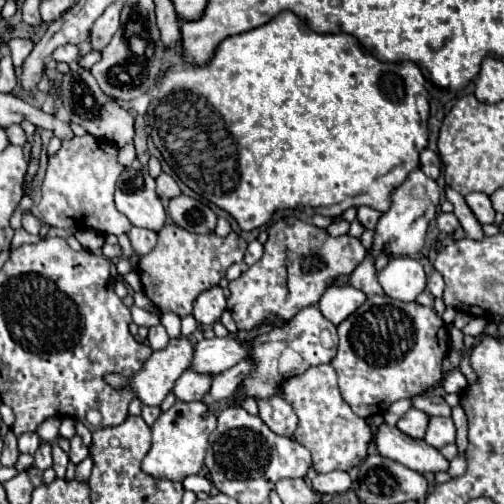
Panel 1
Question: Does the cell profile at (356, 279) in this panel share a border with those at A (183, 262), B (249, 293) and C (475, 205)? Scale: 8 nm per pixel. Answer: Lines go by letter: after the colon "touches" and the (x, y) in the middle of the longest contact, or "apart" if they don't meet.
A: apart
B: touches (360, 263)
C: apart

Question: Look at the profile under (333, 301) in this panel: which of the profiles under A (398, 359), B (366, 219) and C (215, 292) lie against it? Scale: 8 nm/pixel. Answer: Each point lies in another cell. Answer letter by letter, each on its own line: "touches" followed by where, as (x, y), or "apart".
A: touches (352, 313)
B: apart
C: apart

